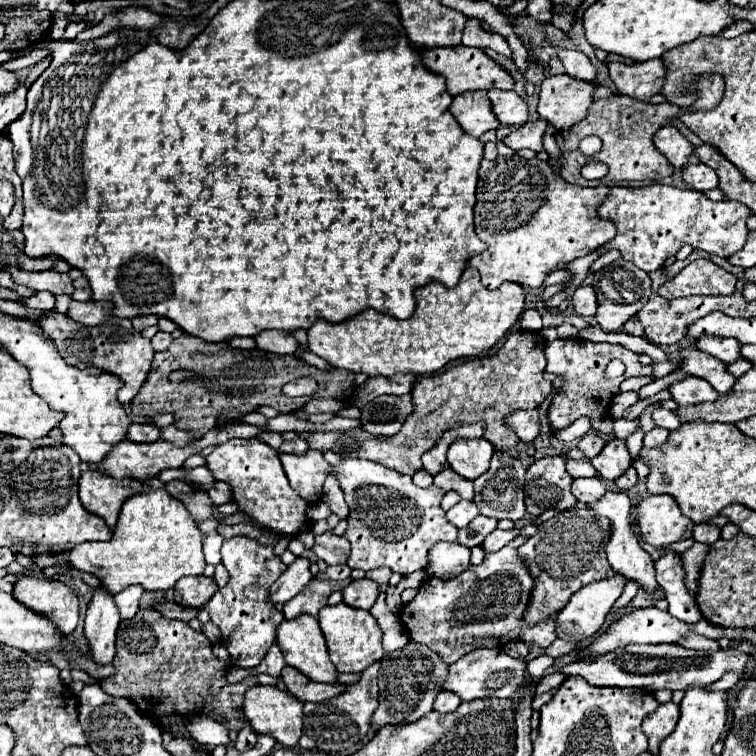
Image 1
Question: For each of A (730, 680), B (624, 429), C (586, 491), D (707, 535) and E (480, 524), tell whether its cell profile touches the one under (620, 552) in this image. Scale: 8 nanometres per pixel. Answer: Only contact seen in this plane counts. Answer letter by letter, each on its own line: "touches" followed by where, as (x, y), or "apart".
A: apart
B: apart
C: touches (596, 499)
D: apart
E: apart

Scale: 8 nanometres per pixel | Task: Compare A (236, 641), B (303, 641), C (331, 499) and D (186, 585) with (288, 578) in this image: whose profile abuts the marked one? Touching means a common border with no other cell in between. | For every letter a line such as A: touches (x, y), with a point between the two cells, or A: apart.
A: touches (273, 583)
B: apart
C: apart
D: apart

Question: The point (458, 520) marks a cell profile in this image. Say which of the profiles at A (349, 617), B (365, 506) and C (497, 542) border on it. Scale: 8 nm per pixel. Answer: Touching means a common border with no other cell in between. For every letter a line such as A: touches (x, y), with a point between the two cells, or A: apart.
A: apart
B: touches (450, 521)
C: apart

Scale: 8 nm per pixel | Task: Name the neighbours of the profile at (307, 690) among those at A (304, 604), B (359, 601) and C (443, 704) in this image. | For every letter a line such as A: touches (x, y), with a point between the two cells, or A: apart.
A: apart
B: apart
C: apart

